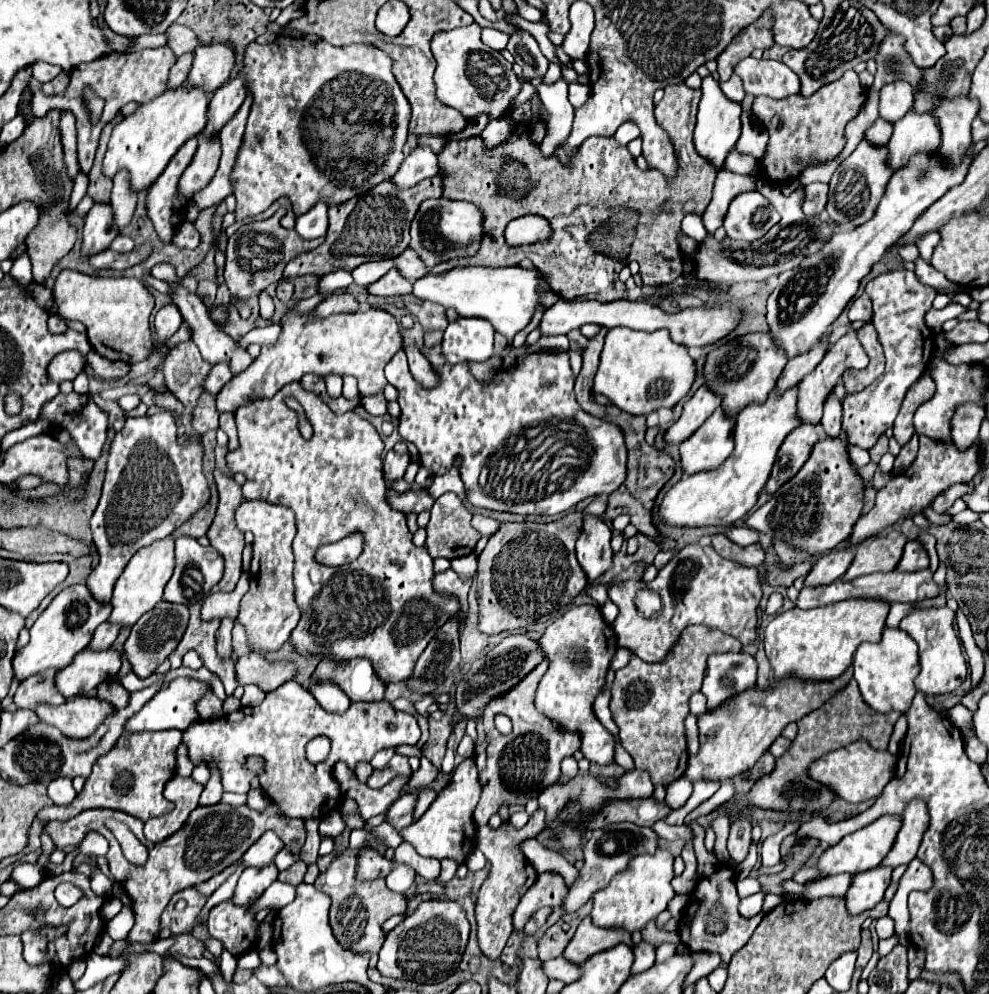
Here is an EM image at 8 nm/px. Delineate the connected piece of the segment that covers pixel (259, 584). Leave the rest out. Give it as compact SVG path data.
M243 501L243 505L239 505L235 511L235 521L237 521L237 527L241 531L251 531L255 535L253 561L259 561L259 569L251 575L251 589L247 591L247 595L241 601L237 621L245 627L249 647L253 653L261 653L261 655L275 653L289 639L289 633L295 629L295 625L301 617L297 605L293 603L294 554L291 543L293 543L296 534L295 514L283 505L273 505L273 503L265 503L265 501Z

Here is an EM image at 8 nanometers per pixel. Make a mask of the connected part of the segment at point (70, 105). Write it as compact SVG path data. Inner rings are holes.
M165 45L159 49L143 49L137 53L109 53L103 55L91 63L83 63L79 67L73 69L71 73L71 83L69 87L55 97L47 97L41 93L39 87L29 87L29 91L33 93L31 100L31 112L34 117L43 117L49 109L59 109L59 111L73 111L77 117L77 147L79 147L79 157L81 157L81 171L89 173L93 159L95 159L95 149L99 143L99 133L101 129L123 109L123 105L127 105L129 101L137 101L137 103L145 103L151 99L157 99L159 95L163 95L163 91L167 89L167 73L173 67L173 63L177 61L177 57L173 55L173 51ZM85 89L93 89L101 99L105 99L105 111L103 117L97 125L91 125L89 119L89 109L85 105Z

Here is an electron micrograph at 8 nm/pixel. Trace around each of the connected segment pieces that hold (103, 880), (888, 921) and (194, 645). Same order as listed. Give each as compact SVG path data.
M96 864L95 872L91 876L91 888L95 894L108 897L112 893L113 881L102 873Z
M883 915L875 923L875 931L877 931L879 939L887 939L887 937L891 937L895 933L895 921L889 915Z
M203 601L191 603L189 611L191 611L191 619L187 625L187 631L181 639L181 643L177 645L177 649L169 655L171 667L179 667L181 665L181 657L189 651L195 649L199 653L199 657L203 659L203 665L207 669L211 669L213 673L217 673L225 685L227 695L231 695L237 687L237 679L235 679L235 669L231 661L221 661L217 657L215 651L215 631L219 629L221 619L213 619L213 621L203 621L200 617L200 609Z

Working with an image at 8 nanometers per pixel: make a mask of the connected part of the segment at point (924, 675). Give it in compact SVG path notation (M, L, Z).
M937 607L937 609L913 611L899 625L919 645L921 673L915 677L915 687L917 687L917 691L921 691L925 695L937 697L937 695L953 693L967 679L967 661L963 657L961 641L957 639L957 633L953 629L953 619L955 619L955 613L949 607Z

